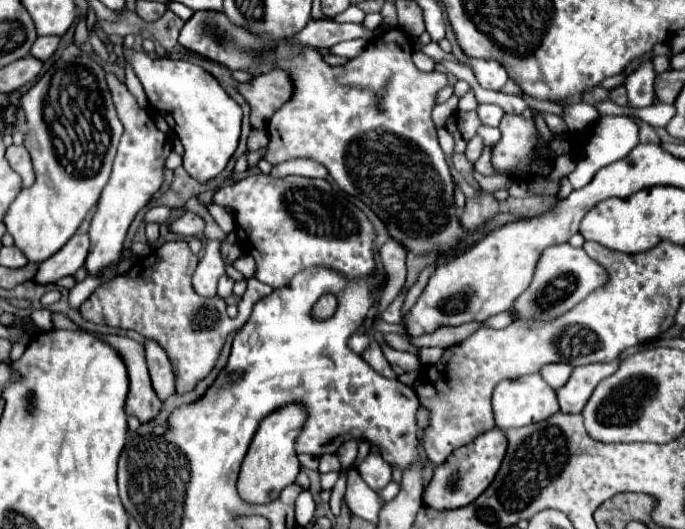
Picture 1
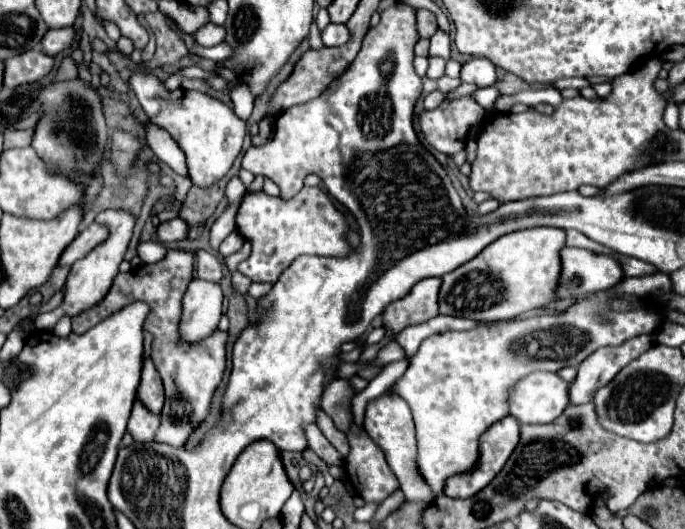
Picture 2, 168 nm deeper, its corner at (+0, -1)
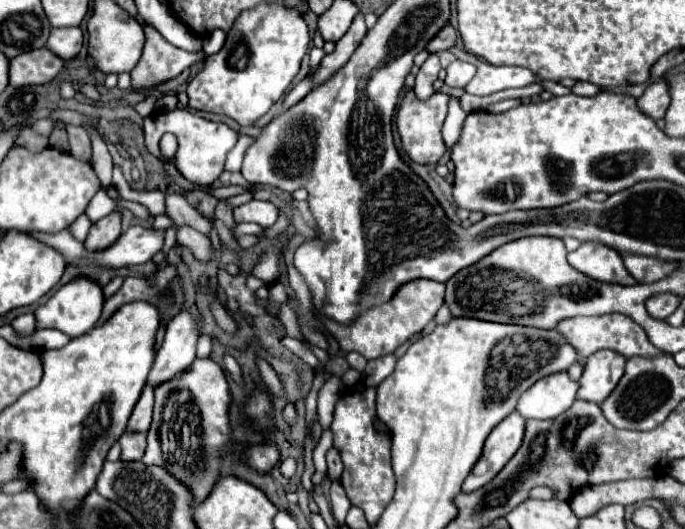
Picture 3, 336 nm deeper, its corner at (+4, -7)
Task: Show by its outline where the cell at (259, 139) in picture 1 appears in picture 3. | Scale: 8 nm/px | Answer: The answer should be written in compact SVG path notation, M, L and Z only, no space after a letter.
M262 2L240 12L226 34L222 50L206 56L204 70L188 84L190 106L226 114L240 126L252 126L290 86L300 70L308 42L308 26L300 8L290 8L284 2Z

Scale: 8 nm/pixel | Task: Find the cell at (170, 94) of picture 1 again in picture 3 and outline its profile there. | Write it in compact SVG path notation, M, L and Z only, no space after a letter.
M174 108L174 110L154 110L150 116L144 118L144 134L146 134L146 148L150 150L150 154L160 158L160 150L158 150L158 142L160 138L170 132L178 138L178 152L174 156L174 162L178 166L178 170L196 184L202 186L210 186L222 172L224 172L224 162L228 152L236 146L238 134L222 124L222 122L210 122L206 118L200 118L192 112L188 112L186 108Z

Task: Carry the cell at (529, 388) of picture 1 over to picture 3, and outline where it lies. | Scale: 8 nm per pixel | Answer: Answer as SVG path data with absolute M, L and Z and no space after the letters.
M558 372L538 380L532 388L528 388L520 396L516 410L522 418L534 418L534 420L558 418L572 406L576 390L578 382L570 380L566 372Z

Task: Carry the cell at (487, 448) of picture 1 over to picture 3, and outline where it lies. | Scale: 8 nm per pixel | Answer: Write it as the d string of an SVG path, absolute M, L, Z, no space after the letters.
M518 412L506 416L486 438L480 460L462 484L462 492L474 492L488 484L516 454L524 436L524 418Z

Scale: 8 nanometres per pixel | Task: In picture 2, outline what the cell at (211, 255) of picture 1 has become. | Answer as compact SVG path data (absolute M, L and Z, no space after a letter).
M192 280L182 300L180 336L184 342L198 342L210 336L222 316L222 290L214 282Z

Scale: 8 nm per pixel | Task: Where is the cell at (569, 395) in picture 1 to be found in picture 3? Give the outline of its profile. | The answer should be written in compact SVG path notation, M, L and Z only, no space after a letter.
M598 350L594 352L586 364L580 378L580 388L576 392L576 400L586 400L600 404L608 398L612 388L624 374L626 356L614 350Z

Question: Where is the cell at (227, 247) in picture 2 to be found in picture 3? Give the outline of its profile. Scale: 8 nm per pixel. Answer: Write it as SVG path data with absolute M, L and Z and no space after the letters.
M236 224L232 228L232 238L236 240L236 236L244 236L244 234L260 234L264 228L258 224Z

